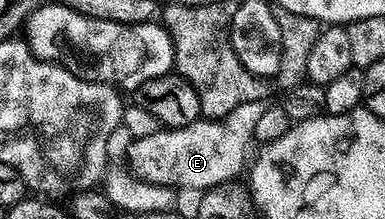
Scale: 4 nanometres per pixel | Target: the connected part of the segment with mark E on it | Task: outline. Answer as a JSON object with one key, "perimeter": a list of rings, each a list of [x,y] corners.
{"perimeter":[[[267,98],[242,103],[221,119],[204,117],[186,127],[166,127],[154,135],[133,138],[129,142],[128,167],[135,177],[150,184],[171,189],[194,189],[197,193],[235,180],[247,166],[248,147],[255,140],[254,130],[269,104]]]}

